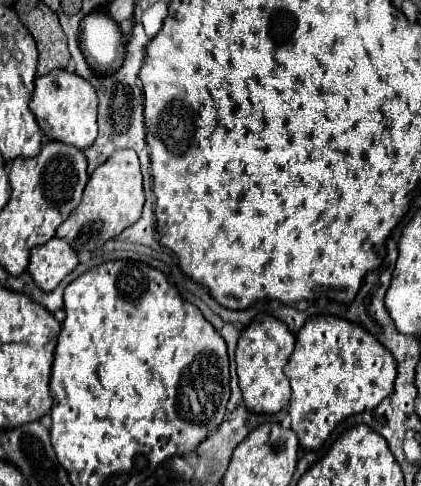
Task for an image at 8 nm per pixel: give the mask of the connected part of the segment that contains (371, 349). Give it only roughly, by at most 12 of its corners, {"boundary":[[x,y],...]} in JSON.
{"boundary":[[309,317],[285,375],[291,429],[319,449],[393,391],[361,325]]}

